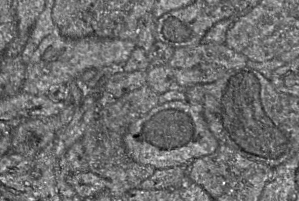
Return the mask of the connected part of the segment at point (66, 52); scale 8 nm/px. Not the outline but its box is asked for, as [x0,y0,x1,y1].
[22,35,136,95]

